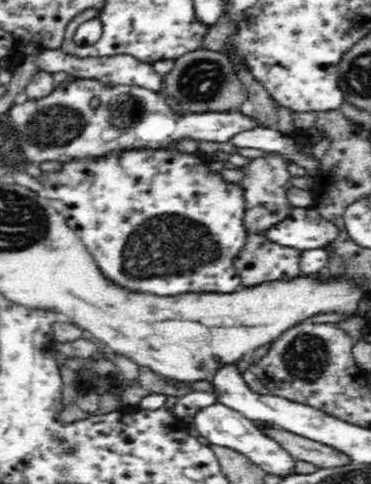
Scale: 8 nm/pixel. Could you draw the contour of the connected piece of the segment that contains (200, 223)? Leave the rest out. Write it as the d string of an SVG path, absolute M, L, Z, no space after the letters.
M170 147L134 149L134 151L122 151L118 155L94 157L88 161L62 163L60 171L44 172L38 182L42 185L42 195L66 219L68 226L78 235L88 252L96 260L104 277L108 277L118 287L126 287L136 293L152 293L152 295L160 295L160 297L172 297L172 295L176 296L180 293L234 293L243 288L242 278L234 270L234 258L242 251L242 247L246 245L246 237L248 237L248 232L244 228L246 200L244 200L243 189L237 183L225 181L218 172L210 172L207 163L206 157L198 156L195 149L189 153Z

